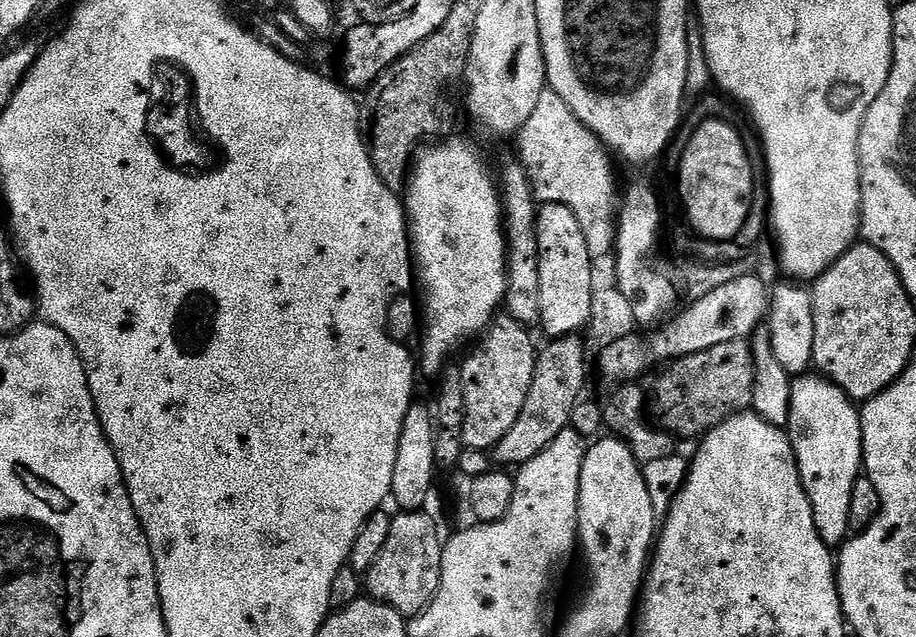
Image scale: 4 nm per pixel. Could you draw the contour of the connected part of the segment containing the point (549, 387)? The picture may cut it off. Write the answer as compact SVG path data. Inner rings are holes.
M576 334L552 338L547 341L549 344L545 348L539 349L530 394L526 394L522 414L518 414L518 422L510 426L510 430L495 446L494 460L497 465L525 464L546 450L546 446L550 446L550 442L554 442L554 438L558 438L558 434L562 434L562 430L573 423L572 411L584 388L584 344L580 339Z

